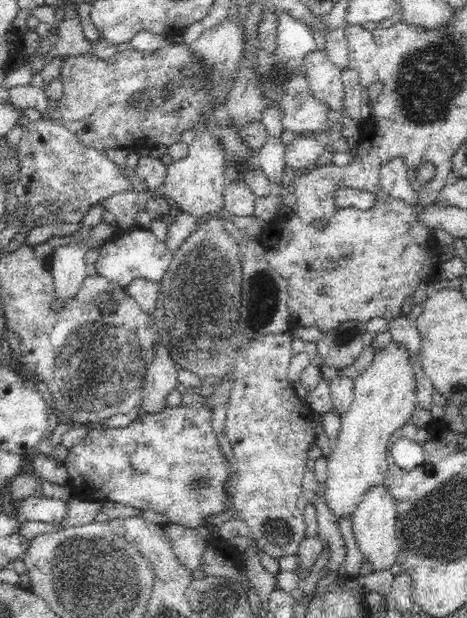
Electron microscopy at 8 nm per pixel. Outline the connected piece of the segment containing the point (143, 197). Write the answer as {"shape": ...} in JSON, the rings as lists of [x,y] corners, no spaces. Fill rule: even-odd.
{"shape":[[[122,191],[112,195],[109,199],[98,201],[97,205],[102,204],[105,211],[115,216],[118,229],[132,228],[136,221],[136,215],[140,211],[145,211],[151,193],[138,193],[134,191]]]}

